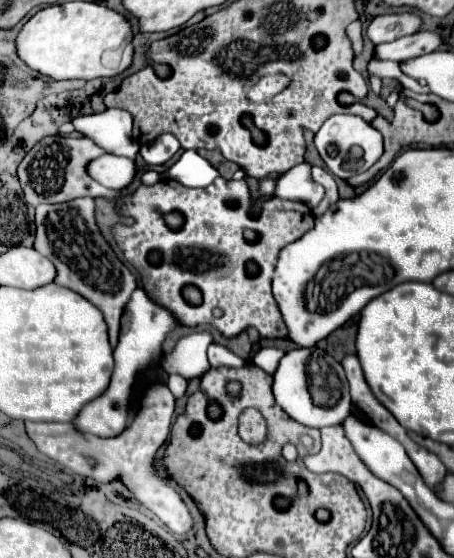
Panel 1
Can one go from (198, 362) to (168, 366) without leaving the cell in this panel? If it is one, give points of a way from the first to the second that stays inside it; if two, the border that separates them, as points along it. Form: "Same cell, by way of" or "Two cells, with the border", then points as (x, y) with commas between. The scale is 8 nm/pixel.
Same cell, by way of (183, 362)

